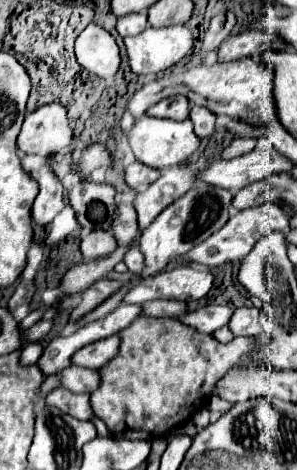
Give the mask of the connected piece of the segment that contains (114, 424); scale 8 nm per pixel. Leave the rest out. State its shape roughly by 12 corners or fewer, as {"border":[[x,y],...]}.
{"border":[[142,304],[100,368],[94,414],[116,438],[184,426],[258,348]]}

